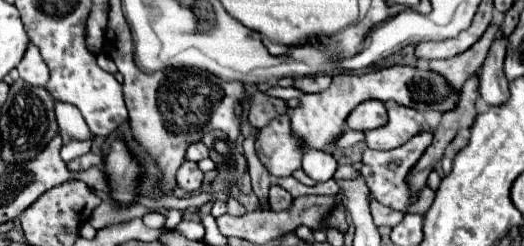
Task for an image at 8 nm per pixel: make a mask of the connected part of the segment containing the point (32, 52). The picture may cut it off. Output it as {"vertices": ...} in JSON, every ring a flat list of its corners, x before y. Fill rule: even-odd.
{"vertices":[[35,45,27,47,23,61,17,65,17,71,19,71,21,79,31,83,31,85,39,85,39,87,47,85,49,69,47,69,47,65,45,65,45,61,43,61,43,57]]}

